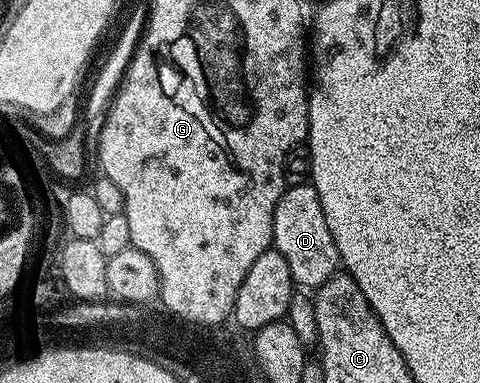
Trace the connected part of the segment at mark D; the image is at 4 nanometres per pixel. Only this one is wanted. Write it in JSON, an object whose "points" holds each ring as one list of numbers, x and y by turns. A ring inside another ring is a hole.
{"points":[[312,184,291,186,281,194,279,204,275,204,273,217,273,246,287,260,291,268,294,283,301,288,322,286,331,277,338,266,340,258,335,248,330,229,327,228,323,208,319,204,319,192]]}

